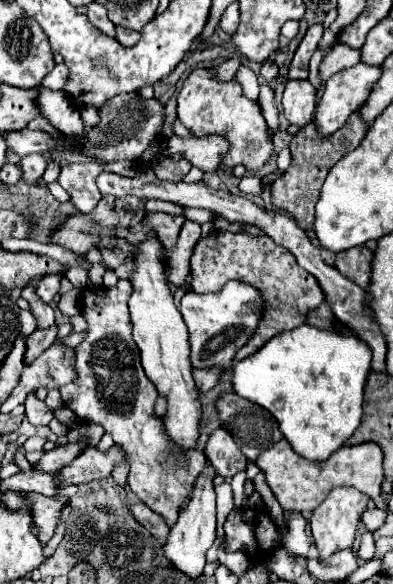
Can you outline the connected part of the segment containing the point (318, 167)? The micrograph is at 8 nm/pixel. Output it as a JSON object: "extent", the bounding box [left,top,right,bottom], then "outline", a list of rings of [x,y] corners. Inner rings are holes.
{"extent":[270,113,368,229],"outline":[[[352,113],[350,119],[346,121],[346,125],[332,133],[328,139],[320,139],[316,137],[316,127],[314,123],[306,125],[304,129],[300,129],[292,141],[290,141],[290,151],[292,151],[292,163],[290,167],[280,175],[280,179],[276,179],[270,187],[270,193],[272,193],[272,205],[280,211],[286,211],[290,213],[296,223],[302,227],[302,229],[312,229],[312,221],[314,221],[314,205],[318,201],[318,195],[320,195],[320,189],[322,189],[322,183],[330,171],[330,167],[334,167],[334,163],[338,159],[342,159],[346,153],[350,153],[352,149],[356,149],[360,145],[360,141],[364,139],[368,131],[368,125],[360,119],[360,113]]]}

